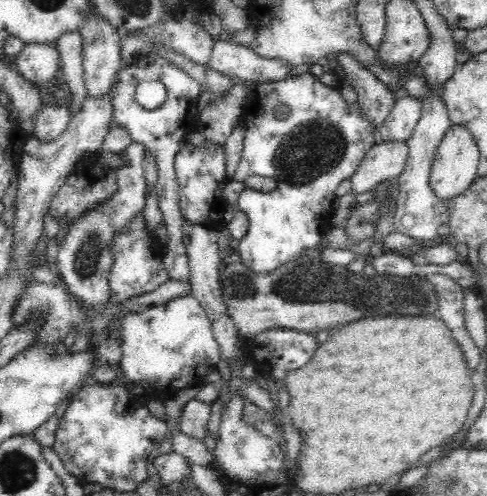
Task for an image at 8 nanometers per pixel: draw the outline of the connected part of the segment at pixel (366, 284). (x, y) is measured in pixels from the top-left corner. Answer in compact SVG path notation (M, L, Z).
M306 256L298 258L294 262L286 262L268 274L254 272L242 262L223 265L220 270L220 285L228 316L233 320L239 336L243 336L244 340L247 340L252 334L264 332L268 328L288 328L316 334L320 330L328 328L336 327L338 330L358 318L390 316L390 314L420 316L420 314L438 314L438 310L440 310L434 285L428 277L417 274L402 277L387 273L375 273L369 279L364 279L362 273L351 273L346 266L326 263L324 271L320 266L320 272L323 272L324 277L319 273L314 276L314 260L310 260Z

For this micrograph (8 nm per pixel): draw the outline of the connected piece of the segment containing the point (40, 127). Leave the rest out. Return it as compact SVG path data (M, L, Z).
M69 104L45 106L35 115L34 132L29 134L29 138L34 136L38 140L56 140L67 130L70 116Z

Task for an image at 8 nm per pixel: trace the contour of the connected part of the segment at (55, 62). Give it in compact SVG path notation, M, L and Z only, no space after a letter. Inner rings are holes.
M26 44L13 61L15 71L34 86L52 80L62 66L56 44Z

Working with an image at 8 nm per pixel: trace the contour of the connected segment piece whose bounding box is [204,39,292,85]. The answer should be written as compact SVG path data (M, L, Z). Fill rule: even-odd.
M215 41L206 67L230 76L238 76L247 84L276 82L290 76L292 66L274 58L262 58L249 46L231 41Z

